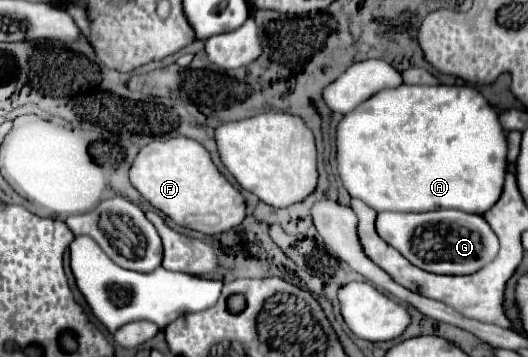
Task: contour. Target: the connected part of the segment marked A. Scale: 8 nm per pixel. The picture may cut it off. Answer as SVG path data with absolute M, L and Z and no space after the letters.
M401 84L397 88L379 90L367 102L359 104L353 112L345 114L337 126L337 172L341 178L343 188L349 192L351 198L363 200L377 212L395 210L395 212L429 212L429 210L463 210L469 214L485 214L497 200L503 188L505 178L505 164L507 164L507 136L499 124L495 110L489 102L475 90L473 86L407 86Z

